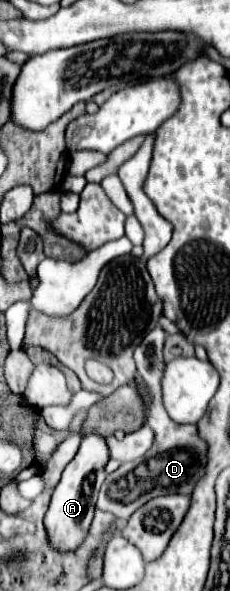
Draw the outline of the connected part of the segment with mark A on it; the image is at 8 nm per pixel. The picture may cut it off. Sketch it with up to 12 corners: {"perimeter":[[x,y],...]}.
{"perimeter":[[83,434],[45,514],[55,548],[77,548],[107,478],[109,446]]}

